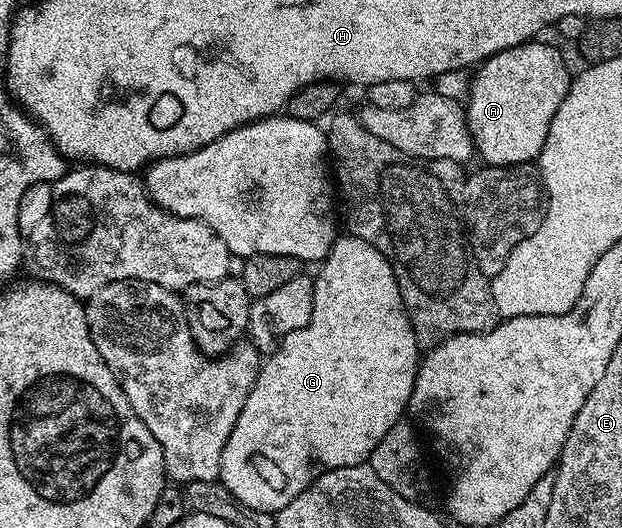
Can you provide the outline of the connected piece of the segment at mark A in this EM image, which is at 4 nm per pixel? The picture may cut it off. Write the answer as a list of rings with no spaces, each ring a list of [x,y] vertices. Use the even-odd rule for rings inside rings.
[[[540,41],[520,43],[517,47],[499,51],[497,55],[484,60],[475,68],[476,76],[470,79],[467,88],[466,114],[470,133],[481,145],[492,143],[493,149],[501,151],[504,157],[535,152],[546,141],[546,133],[550,133],[550,121],[554,121],[554,113],[558,113],[558,105],[562,105],[574,78],[573,72],[568,72],[568,63],[558,48],[536,42]]]

